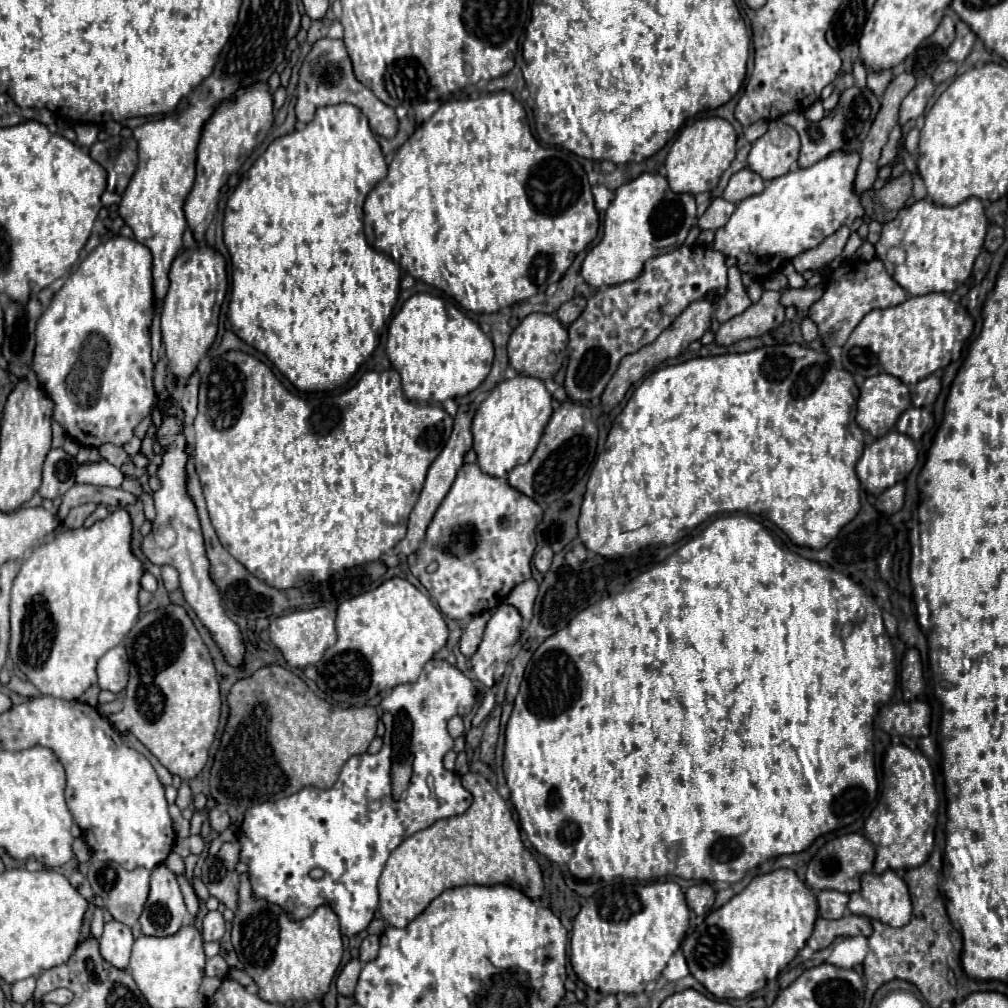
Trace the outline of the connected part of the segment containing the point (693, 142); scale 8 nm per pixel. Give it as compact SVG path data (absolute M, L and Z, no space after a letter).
M720 117L698 119L692 125L684 127L678 139L672 143L670 153L666 157L666 179L674 193L690 193L698 195L710 191L718 185L724 169L730 167L736 157L736 131L734 127Z

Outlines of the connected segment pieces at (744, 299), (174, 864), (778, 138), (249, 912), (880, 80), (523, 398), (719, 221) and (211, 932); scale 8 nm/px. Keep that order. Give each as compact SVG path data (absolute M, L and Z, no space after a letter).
M728 259L726 263L728 263L728 289L726 289L726 295L720 299L718 309L716 309L716 319L720 323L726 323L728 319L744 313L752 305L752 301L748 299L748 295L742 287L740 271L736 269L734 259Z
M170 853L168 857L166 857L166 867L170 867L170 871L174 873L174 875L184 875L184 871L186 871L186 865L184 865L184 859L178 855L178 853Z
M780 119L770 121L766 135L752 143L748 153L748 167L764 181L782 177L796 169L800 153L798 133Z
M246 873L240 875L240 907L232 921L232 945L244 971L254 979L258 997L280 1005L298 1001L320 1003L342 961L340 925L330 907L318 907L302 921L290 921L282 907L252 897Z
M880 71L880 73L868 73L868 89L880 97L886 89L886 85L890 83L892 79L892 71Z
M516 375L514 379L502 381L482 401L472 421L478 467L482 467L486 475L506 477L516 465L526 463L536 449L550 415L552 415L552 397L540 379Z
M716 197L712 201L712 205L706 209L706 213L702 217L698 217L698 227L716 231L716 229L720 229L720 227L724 227L728 223L728 219L734 213L734 209L736 209L734 203L728 203L726 199Z
M210 911L204 917L202 937L204 937L204 941L220 941L222 935L224 935L224 917L218 911Z

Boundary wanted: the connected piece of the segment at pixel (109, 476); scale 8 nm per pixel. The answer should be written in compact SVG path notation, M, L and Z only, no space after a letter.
M94 461L94 463L82 463L76 471L76 483L90 483L90 485L108 485L108 487L120 487L124 481L124 475L120 469L110 465L108 461Z

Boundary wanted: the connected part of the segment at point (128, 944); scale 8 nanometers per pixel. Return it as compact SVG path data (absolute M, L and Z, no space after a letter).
M112 919L110 923L104 925L104 933L100 937L100 953L114 967L126 969L132 953L132 943L134 943L132 929Z

